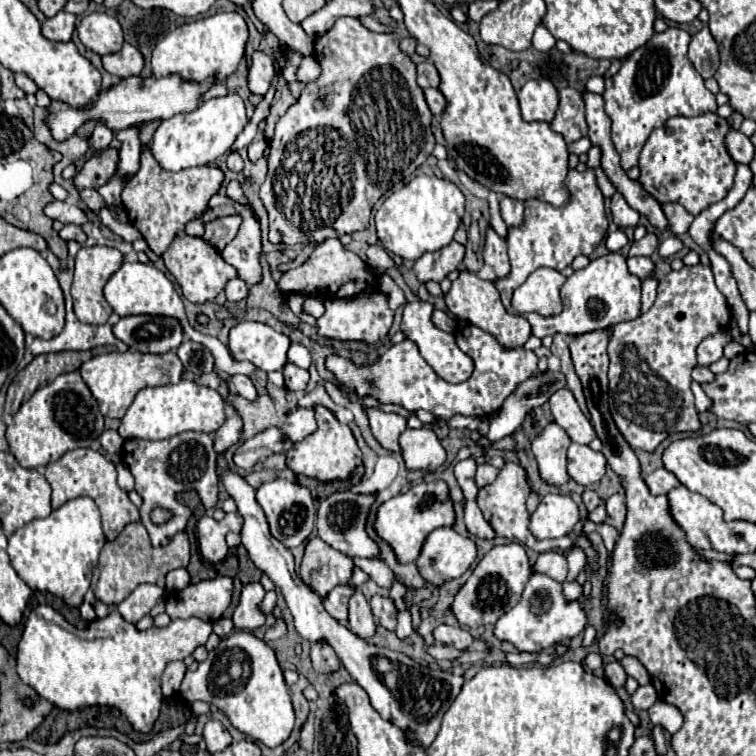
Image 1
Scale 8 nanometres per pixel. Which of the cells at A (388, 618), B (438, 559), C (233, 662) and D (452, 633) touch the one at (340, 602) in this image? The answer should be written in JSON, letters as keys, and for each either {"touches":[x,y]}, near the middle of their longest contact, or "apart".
{"A":"apart","B":"apart","C":"apart","D":"apart"}

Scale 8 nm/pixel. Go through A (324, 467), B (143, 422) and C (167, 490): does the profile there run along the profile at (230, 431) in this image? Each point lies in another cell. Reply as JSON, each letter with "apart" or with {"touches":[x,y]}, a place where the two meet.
{"A":"apart","B":{"touches":[221,424]},"C":{"touches":[214,448]}}

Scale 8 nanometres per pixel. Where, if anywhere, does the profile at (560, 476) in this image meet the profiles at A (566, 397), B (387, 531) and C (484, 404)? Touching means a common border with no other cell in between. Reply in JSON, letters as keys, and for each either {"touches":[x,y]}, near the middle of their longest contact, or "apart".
{"A":{"touches":[564,429]},"B":"apart","C":"apart"}

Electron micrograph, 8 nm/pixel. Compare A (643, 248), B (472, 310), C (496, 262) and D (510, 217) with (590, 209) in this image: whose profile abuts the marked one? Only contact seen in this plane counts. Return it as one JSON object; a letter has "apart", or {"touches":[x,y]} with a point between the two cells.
{"A":"apart","B":{"touches":[500,298]},"C":{"touches":[509,262]},"D":{"touches":[523,219]}}

